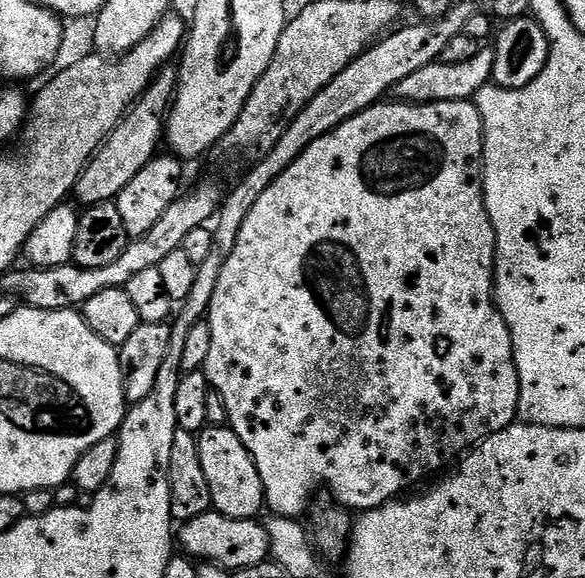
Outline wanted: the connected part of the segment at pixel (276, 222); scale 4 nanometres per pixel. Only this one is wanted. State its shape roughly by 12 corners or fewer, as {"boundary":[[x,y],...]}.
{"boundary":[[473,101],[255,201],[204,373],[265,507],[518,418]]}

